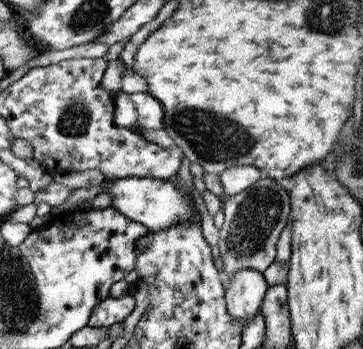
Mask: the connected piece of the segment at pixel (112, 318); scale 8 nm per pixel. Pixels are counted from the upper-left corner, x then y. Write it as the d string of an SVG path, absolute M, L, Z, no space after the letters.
M132 294L119 298L108 298L96 304L94 311L88 318L90 327L109 327L114 323L124 322L126 317L134 311L136 302Z

